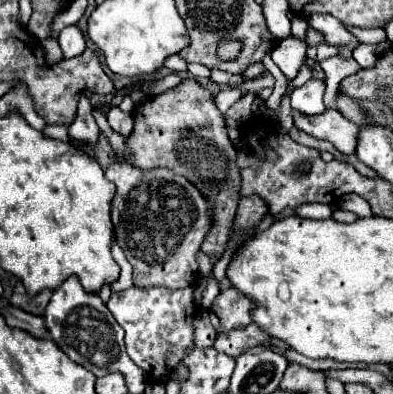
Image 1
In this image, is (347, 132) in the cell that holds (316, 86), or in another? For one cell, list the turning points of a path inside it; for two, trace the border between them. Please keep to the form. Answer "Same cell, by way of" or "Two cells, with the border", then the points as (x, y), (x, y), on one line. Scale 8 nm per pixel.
Two cells, with the border (292, 109), (296, 109), (297, 111), (300, 111), (301, 113), (306, 113), (307, 115), (318, 115), (319, 113), (324, 113), (326, 109)

